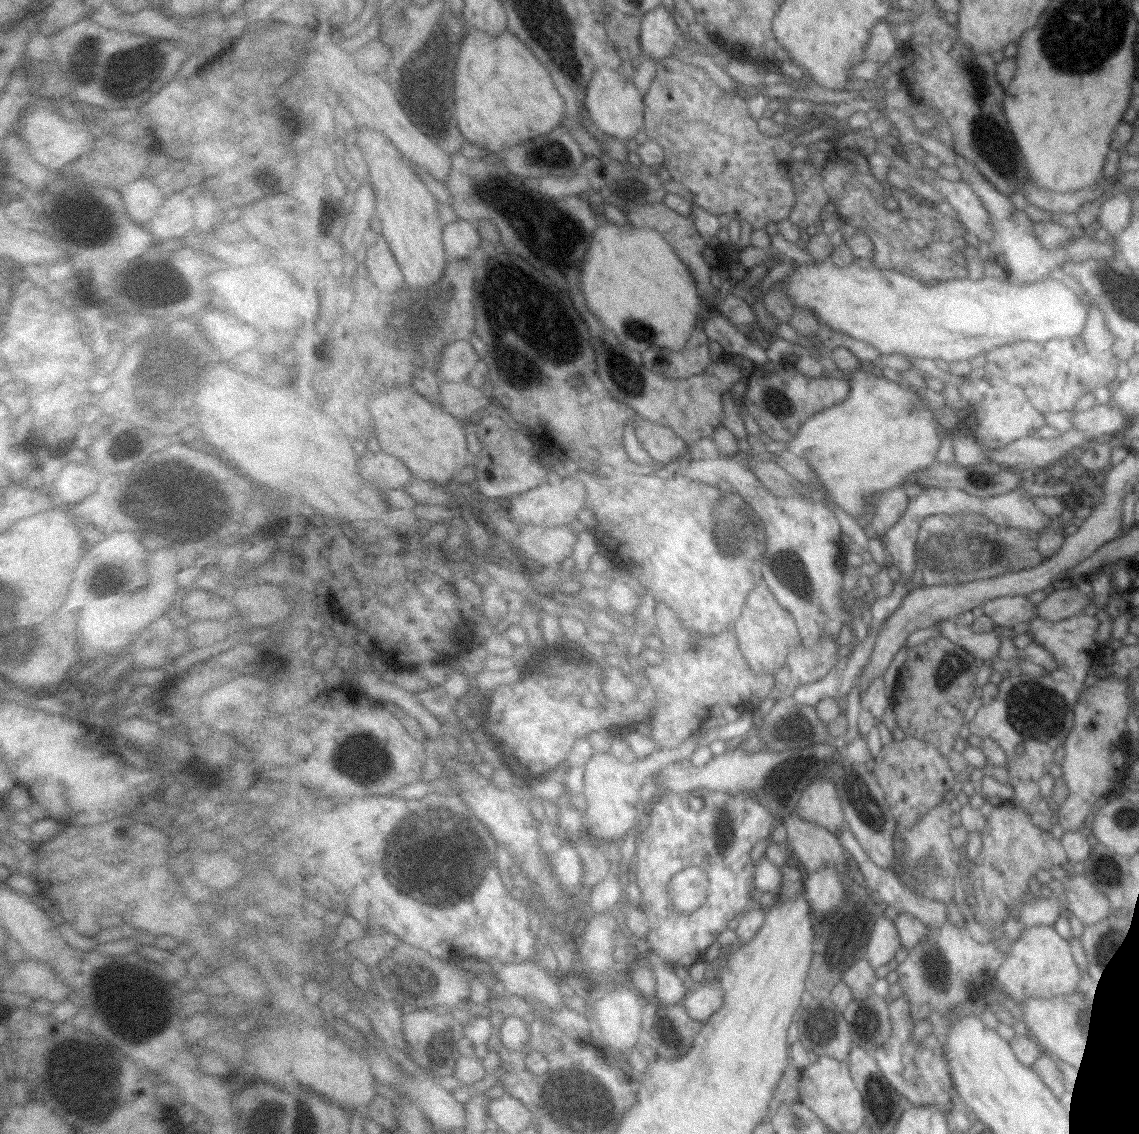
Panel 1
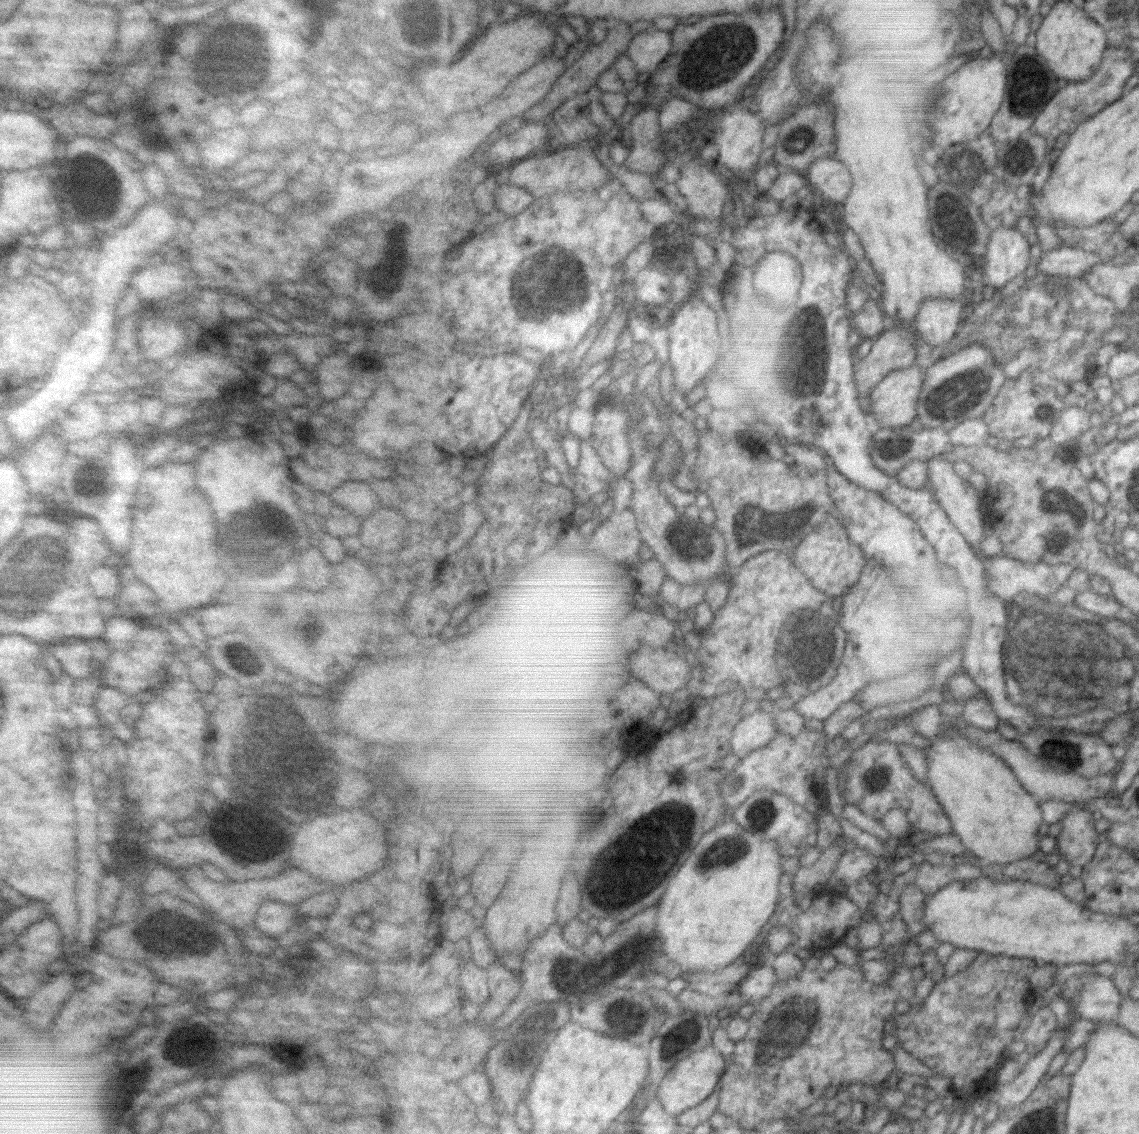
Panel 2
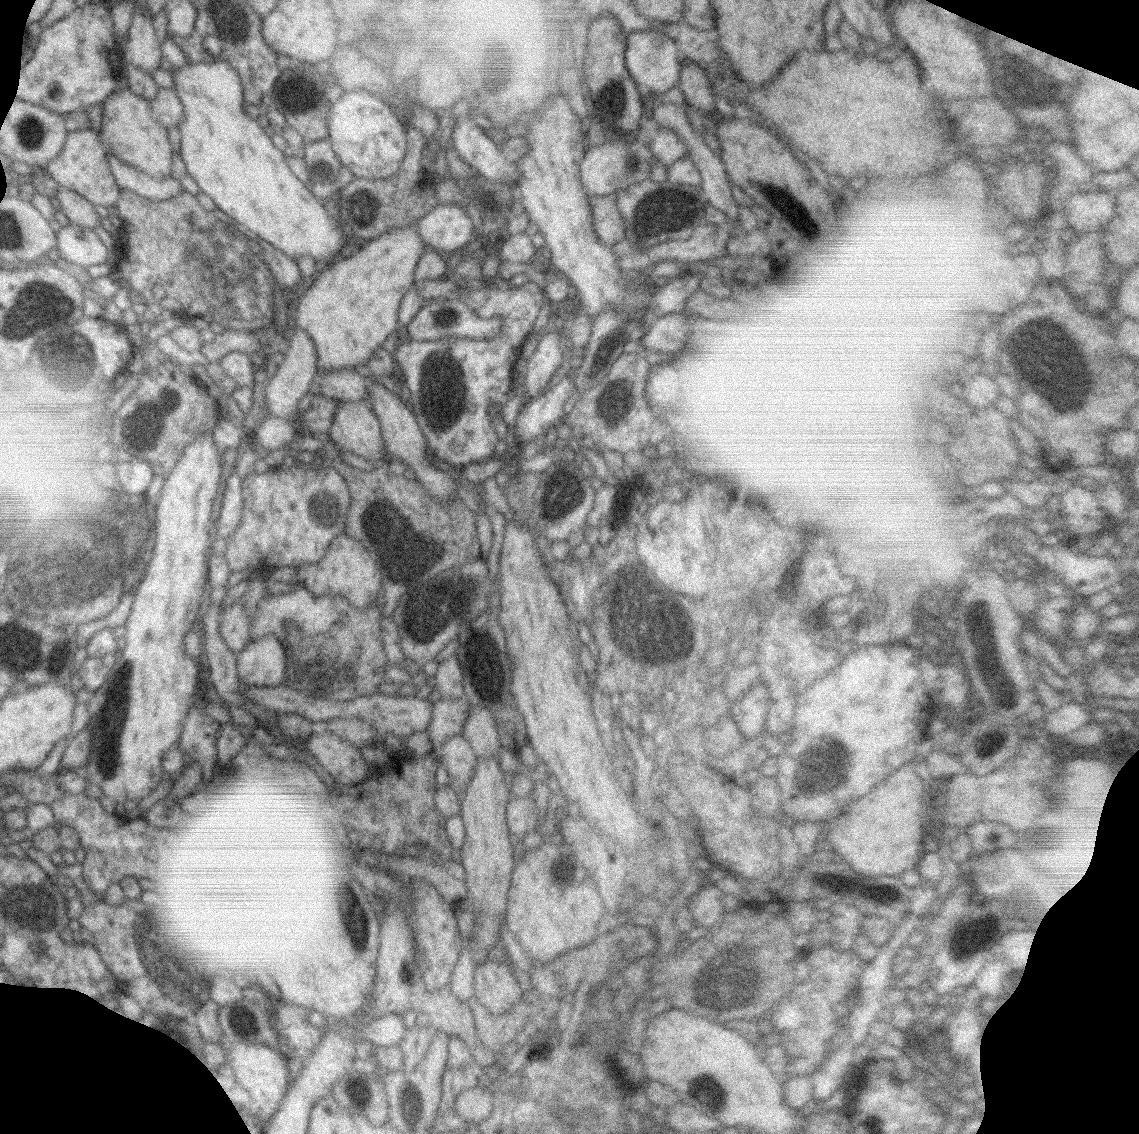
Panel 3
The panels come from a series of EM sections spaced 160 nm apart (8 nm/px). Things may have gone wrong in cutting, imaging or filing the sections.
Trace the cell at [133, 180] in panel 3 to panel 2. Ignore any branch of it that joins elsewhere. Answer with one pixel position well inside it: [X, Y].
[1072, 262]

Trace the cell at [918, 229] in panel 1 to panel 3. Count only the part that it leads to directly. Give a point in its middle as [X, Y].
[26, 910]

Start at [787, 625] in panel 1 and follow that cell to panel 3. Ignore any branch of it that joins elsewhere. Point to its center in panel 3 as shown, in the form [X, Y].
[346, 569]

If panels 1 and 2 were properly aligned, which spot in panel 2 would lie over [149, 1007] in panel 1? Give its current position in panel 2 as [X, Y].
[303, 128]

